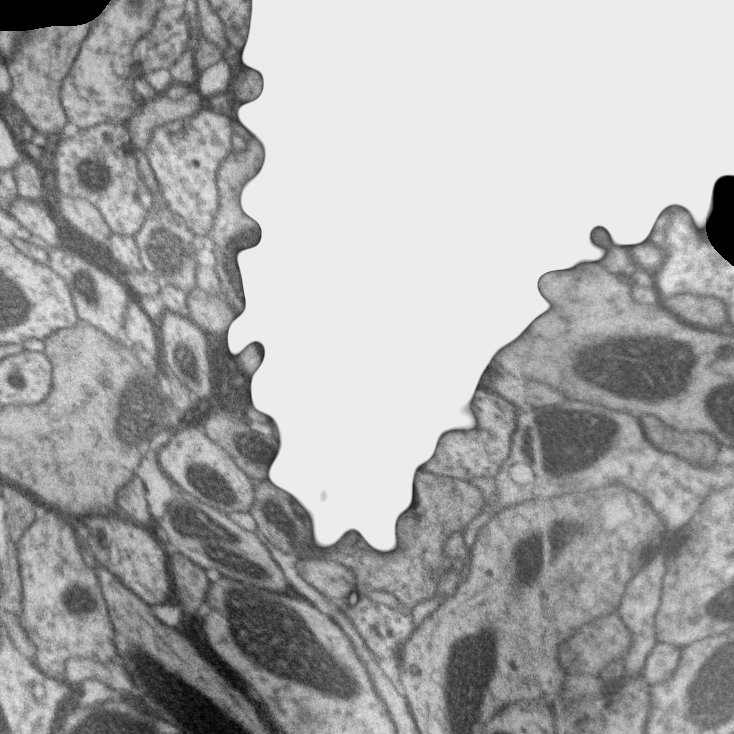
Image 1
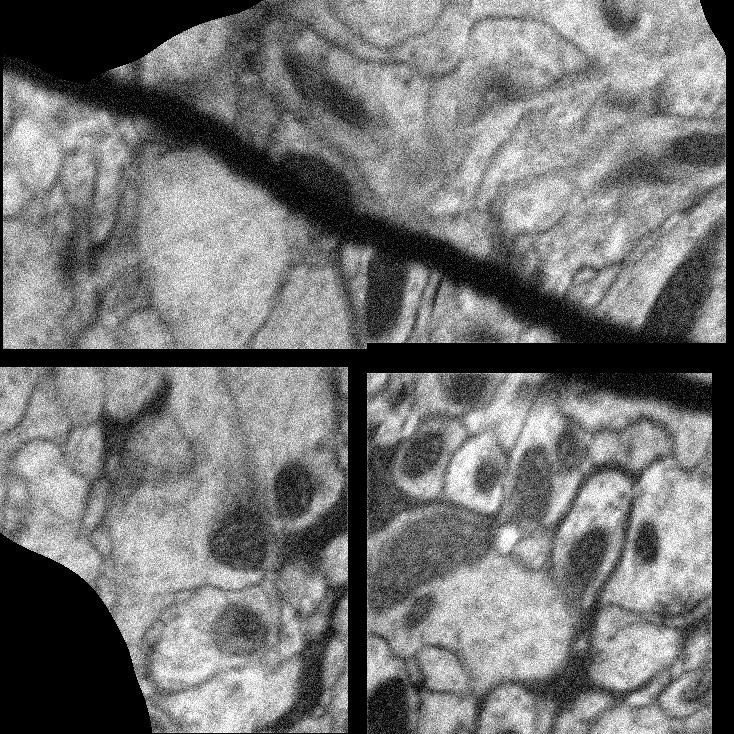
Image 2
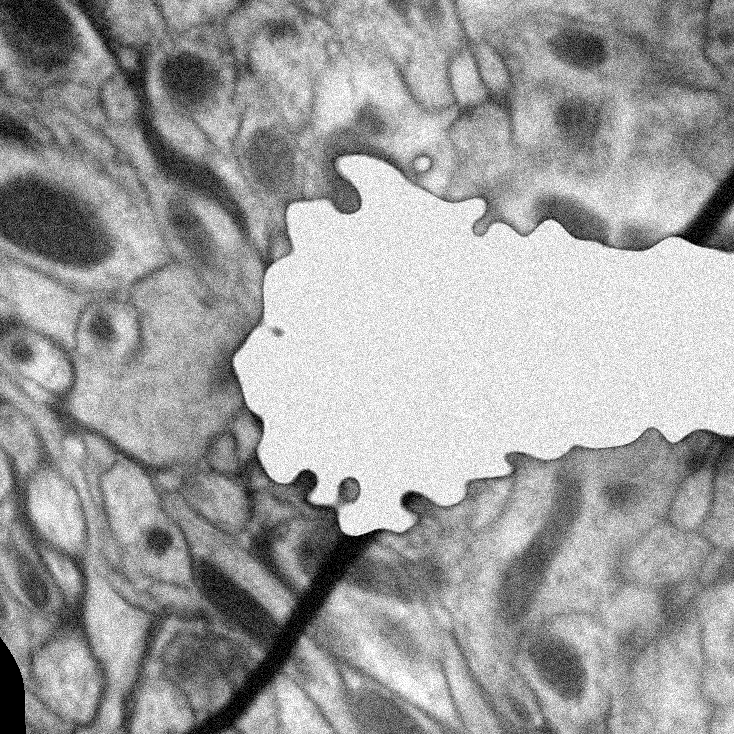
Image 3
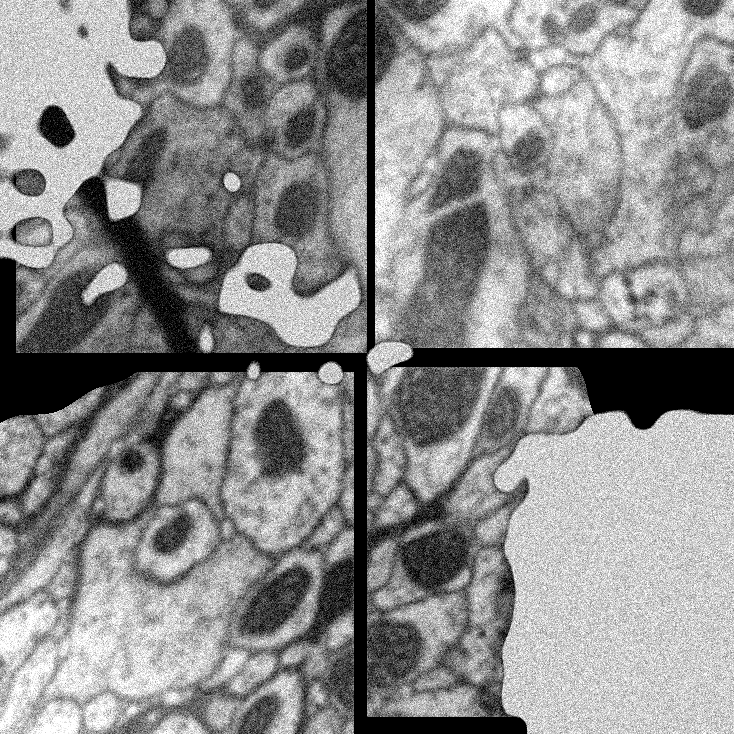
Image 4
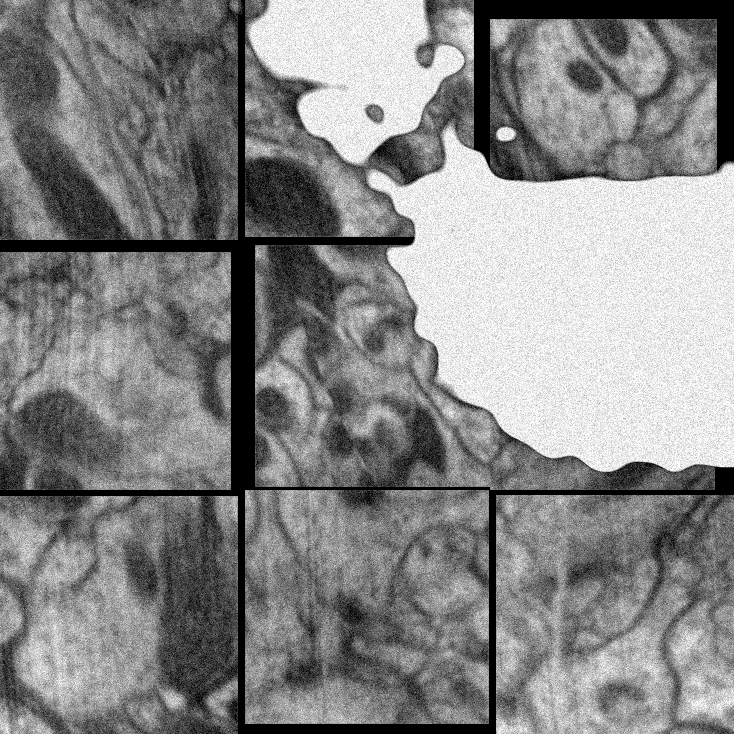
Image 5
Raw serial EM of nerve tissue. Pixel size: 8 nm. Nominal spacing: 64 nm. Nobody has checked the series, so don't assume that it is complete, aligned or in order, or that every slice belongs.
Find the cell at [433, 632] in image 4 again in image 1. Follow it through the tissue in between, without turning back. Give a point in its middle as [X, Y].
[164, 245]

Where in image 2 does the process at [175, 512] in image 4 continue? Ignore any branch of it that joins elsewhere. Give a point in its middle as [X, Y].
[435, 668]

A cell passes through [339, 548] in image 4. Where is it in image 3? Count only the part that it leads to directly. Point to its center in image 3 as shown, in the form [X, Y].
[133, 142]

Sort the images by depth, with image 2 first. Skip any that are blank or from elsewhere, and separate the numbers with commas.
2, 5, 1, 3, 4

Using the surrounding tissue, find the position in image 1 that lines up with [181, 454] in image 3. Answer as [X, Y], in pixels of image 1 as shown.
[101, 504]

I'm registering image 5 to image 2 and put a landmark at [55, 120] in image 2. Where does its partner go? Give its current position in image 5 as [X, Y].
[460, 610]

